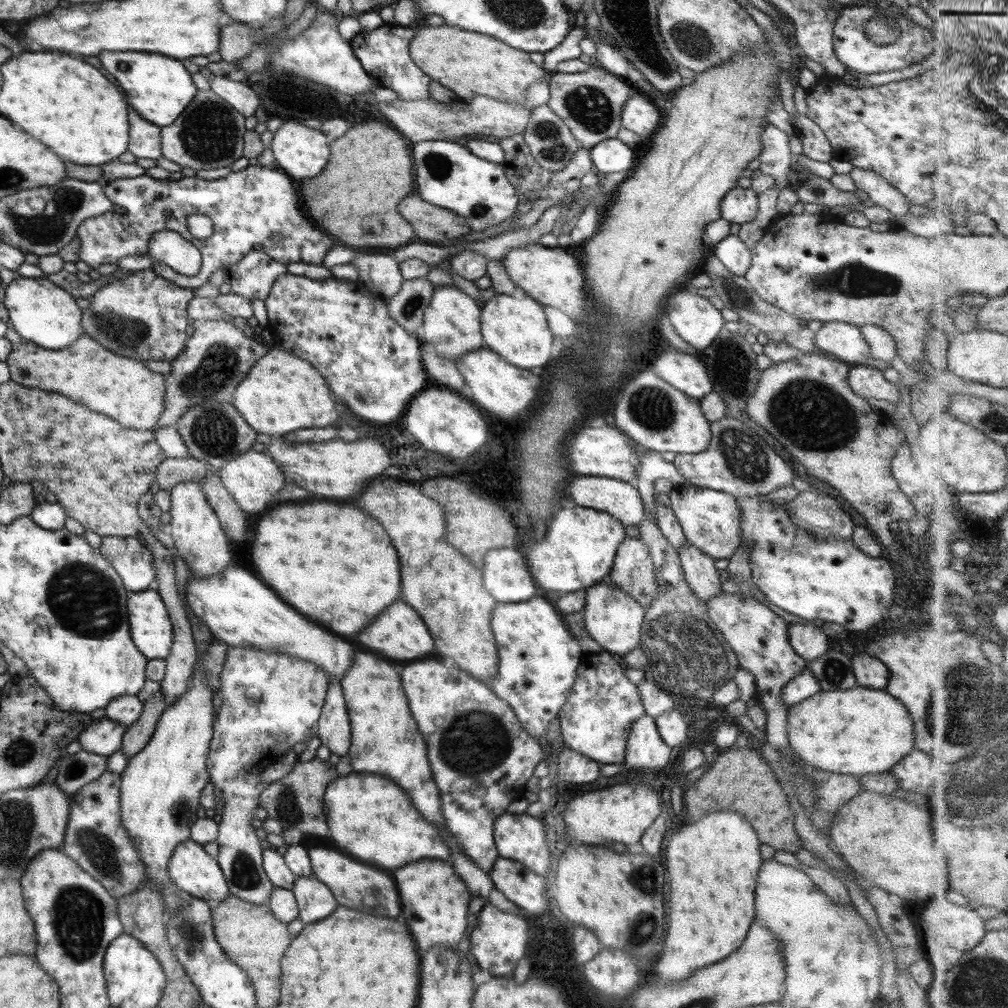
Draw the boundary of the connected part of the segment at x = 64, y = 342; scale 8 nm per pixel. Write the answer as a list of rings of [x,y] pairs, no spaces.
[[[15,276],[4,292],[3,306],[7,310],[8,325],[25,340],[45,350],[61,350],[75,342],[81,332],[82,310],[75,299],[62,288],[45,278]]]

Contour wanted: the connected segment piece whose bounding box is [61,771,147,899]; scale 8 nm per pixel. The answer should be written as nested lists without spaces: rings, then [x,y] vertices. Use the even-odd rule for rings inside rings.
[[[105,771],[68,795],[69,816],[61,844],[62,851],[114,899],[135,892],[147,875],[132,838],[121,824],[119,787],[120,775]]]

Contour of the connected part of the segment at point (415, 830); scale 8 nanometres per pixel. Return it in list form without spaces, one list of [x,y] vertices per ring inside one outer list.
[[[357,772],[333,780],[323,796],[323,814],[333,844],[357,860],[383,868],[399,868],[421,858],[451,860],[444,832],[434,824],[425,822],[411,806],[407,794],[387,778]]]

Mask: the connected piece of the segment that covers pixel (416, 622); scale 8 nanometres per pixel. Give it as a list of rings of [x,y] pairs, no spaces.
[[[403,602],[391,604],[387,610],[383,610],[375,622],[357,636],[357,642],[369,650],[375,650],[381,656],[393,658],[393,660],[415,660],[421,658],[433,650],[433,640],[421,622],[421,618]]]

